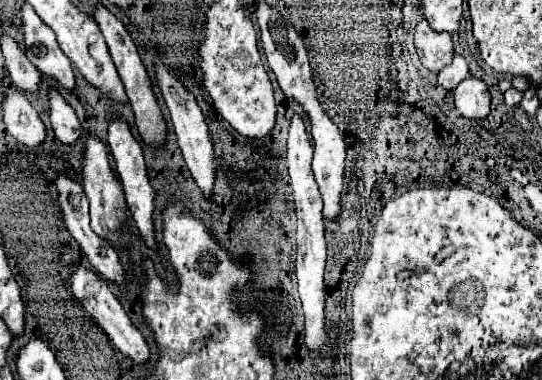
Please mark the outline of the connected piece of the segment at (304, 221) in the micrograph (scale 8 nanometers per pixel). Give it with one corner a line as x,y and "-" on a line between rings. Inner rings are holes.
297,112
291,116
289,136
287,136
287,164
291,176
291,188
295,196
295,212
297,212
297,280
299,280
299,296
305,312
305,344
313,352
323,352
323,336
325,336
325,284
323,284
323,270
325,270
325,234
323,234
323,200
319,196
315,176
311,172
313,160
313,146
307,138
305,124

